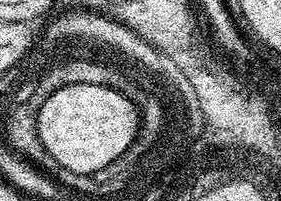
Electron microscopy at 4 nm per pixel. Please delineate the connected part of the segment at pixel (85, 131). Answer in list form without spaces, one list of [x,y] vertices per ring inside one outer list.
[[[77,83],[53,91],[53,95],[41,103],[37,131],[56,166],[82,175],[94,175],[130,147],[139,133],[140,115],[136,102],[131,102],[124,93],[109,86]]]

